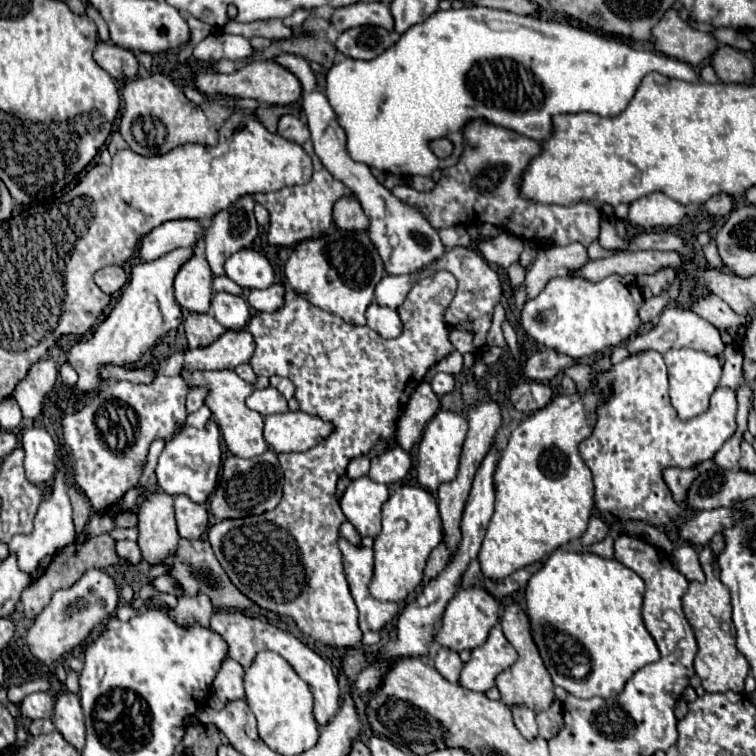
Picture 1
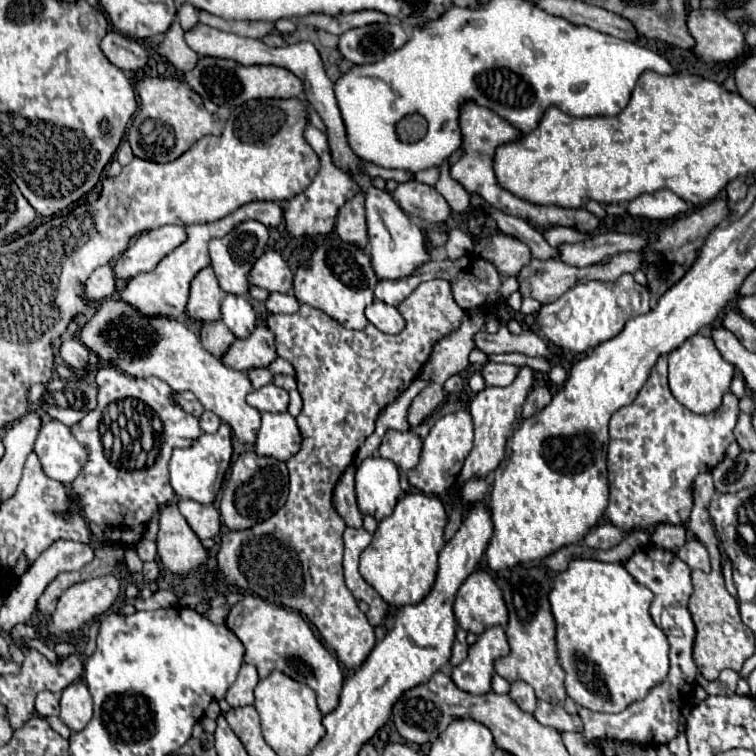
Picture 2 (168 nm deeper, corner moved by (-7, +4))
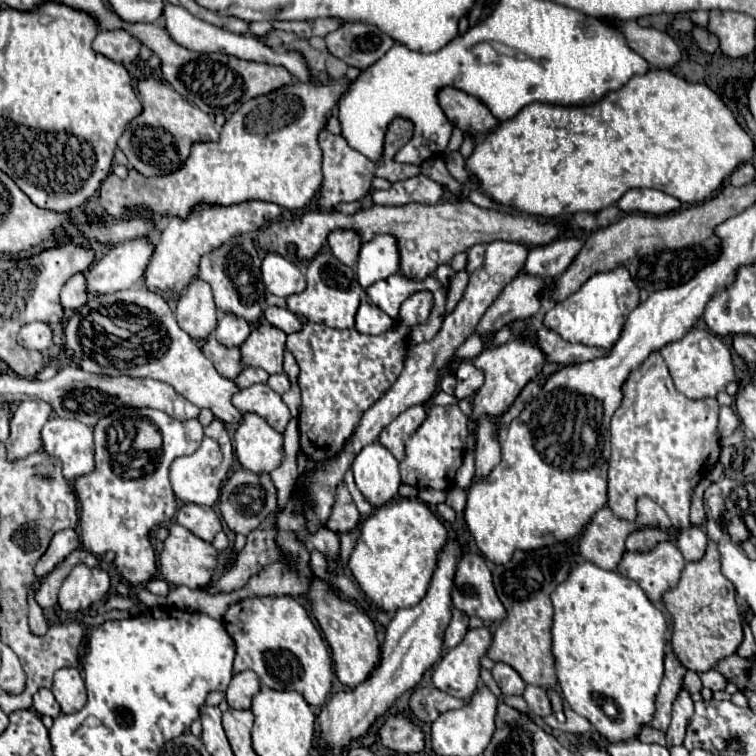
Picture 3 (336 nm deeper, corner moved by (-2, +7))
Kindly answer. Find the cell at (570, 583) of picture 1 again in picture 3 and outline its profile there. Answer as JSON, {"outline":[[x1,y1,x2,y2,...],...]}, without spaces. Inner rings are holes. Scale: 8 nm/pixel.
{"outline":[[594,563,576,565,570,577,552,591,550,599,554,605,552,655,564,699,610,743,636,739,640,729,654,717,654,697,658,695,658,687,664,675,664,647,668,635,664,613,644,595,636,581,622,577,616,571,600,569],[602,699,612,699,618,705,620,717,616,721,606,717,602,711]]}

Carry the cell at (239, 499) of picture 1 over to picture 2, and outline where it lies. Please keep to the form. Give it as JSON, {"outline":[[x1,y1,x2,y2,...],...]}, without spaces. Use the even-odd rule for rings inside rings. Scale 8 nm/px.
{"outline":[[247,450,239,454,233,462,229,478,223,488,223,498,219,502,219,512,223,524,229,530,245,530,257,522,267,520,275,514,285,502,289,492,289,472,285,462,275,460,273,456,259,456,255,450]]}

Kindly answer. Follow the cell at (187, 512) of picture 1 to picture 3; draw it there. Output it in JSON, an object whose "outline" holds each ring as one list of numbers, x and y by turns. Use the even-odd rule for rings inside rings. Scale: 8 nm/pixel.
{"outline":[[194,503,182,505,176,513,176,521,182,527,186,527,188,531,192,531,196,537,200,537,208,543,222,529,218,515,210,507,202,507,202,505,194,505]]}

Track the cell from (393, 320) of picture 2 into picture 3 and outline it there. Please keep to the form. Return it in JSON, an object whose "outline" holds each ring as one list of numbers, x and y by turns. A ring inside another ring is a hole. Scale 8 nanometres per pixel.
{"outline":[[362,301,356,313,356,325,354,329,358,333,366,333,366,335,380,335,388,329,392,329,394,321,382,311,378,309,374,303,370,301]]}

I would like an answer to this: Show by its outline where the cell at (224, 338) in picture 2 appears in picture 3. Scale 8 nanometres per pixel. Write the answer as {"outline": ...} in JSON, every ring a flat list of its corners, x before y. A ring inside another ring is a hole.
{"outline":[[210,337,204,347,202,347,204,355,214,363,216,371,226,377,226,379,236,379,242,371,242,357,240,357,240,349,228,349,224,345,220,345,214,337]]}

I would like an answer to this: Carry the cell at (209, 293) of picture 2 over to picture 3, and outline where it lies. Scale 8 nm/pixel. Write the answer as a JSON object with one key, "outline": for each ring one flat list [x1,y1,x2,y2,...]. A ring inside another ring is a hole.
{"outline":[[190,281,176,305,176,321,192,339,204,341,216,329,216,305,210,285,204,281]]}

